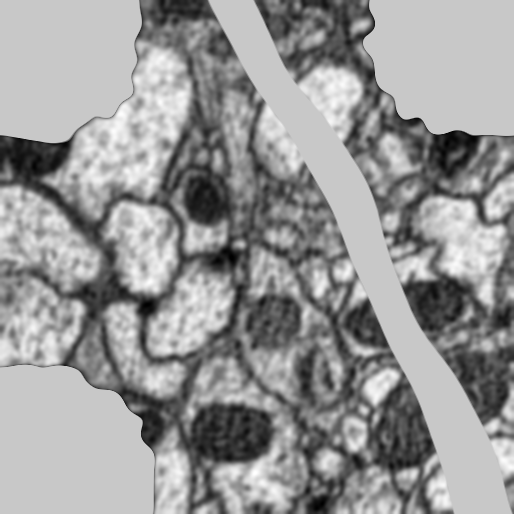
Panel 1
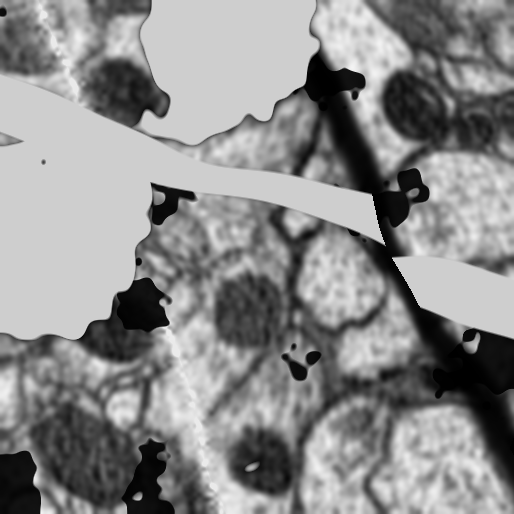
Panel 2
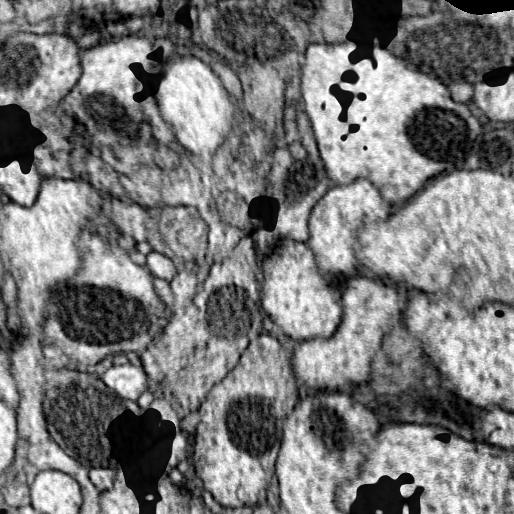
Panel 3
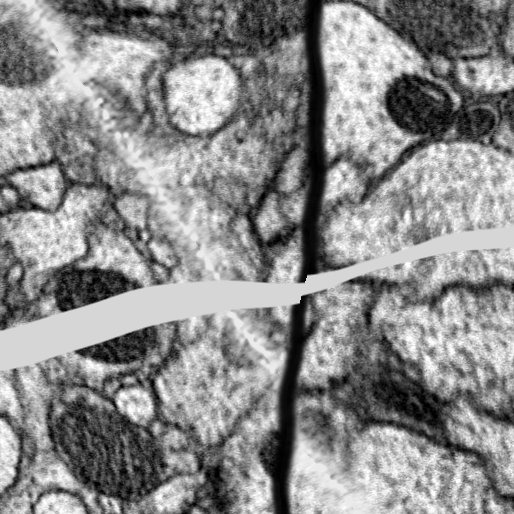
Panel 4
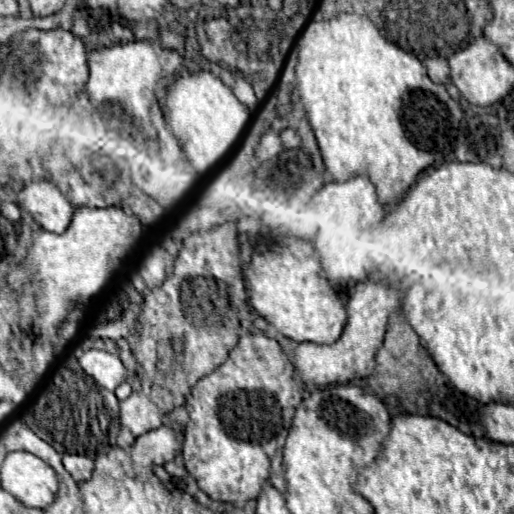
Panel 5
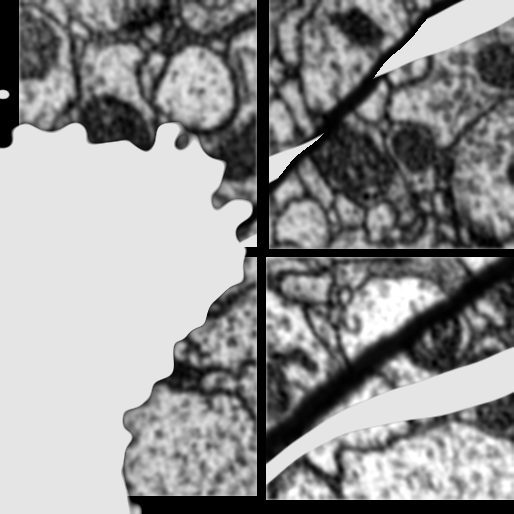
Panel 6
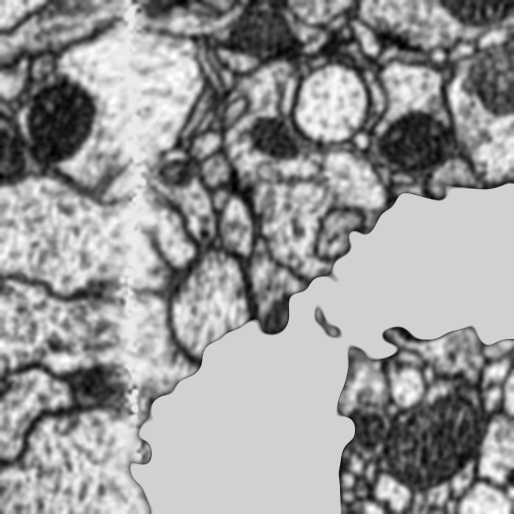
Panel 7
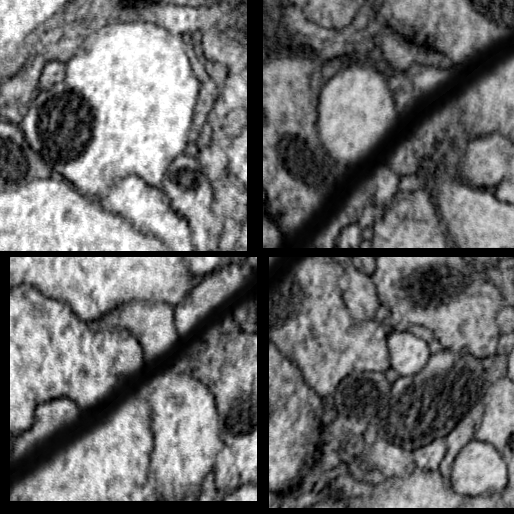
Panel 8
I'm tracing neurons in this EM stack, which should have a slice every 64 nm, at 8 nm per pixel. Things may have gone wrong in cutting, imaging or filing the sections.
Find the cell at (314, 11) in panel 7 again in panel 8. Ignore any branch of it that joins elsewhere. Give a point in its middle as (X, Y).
(324, 6)

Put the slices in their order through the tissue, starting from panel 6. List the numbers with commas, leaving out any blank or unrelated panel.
6, 8, 7, 2, 4, 3, 5, 1

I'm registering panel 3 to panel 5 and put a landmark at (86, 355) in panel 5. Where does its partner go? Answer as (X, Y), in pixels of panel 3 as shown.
(109, 370)

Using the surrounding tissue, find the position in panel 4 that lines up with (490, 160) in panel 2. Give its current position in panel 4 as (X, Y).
(483, 151)

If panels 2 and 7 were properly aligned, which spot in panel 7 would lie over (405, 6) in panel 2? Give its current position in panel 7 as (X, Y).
(65, 18)

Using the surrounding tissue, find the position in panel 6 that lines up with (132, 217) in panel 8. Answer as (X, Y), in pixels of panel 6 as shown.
(378, 435)

